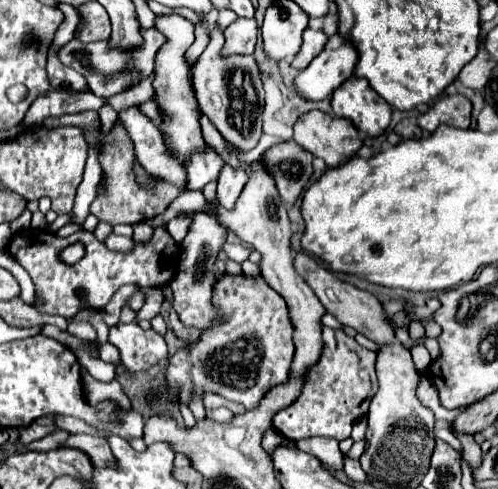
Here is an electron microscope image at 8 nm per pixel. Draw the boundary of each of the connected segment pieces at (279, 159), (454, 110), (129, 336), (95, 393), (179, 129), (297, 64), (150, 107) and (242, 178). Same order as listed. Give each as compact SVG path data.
M291 140L269 148L263 158L267 160L267 168L277 182L283 202L293 206L313 176L313 156Z
M443 94L429 106L429 110L425 114L421 114L417 118L417 124L427 132L433 132L439 124L447 124L447 126L465 130L465 128L469 128L469 120L471 120L469 98L465 98L463 94L453 94L453 96Z
M137 322L109 328L109 342L119 348L121 362L133 372L149 372L167 358L167 344L155 330L141 330Z
M83 372L83 382L85 382L85 390L87 390L87 398L91 404L97 404L101 400L115 400L121 408L129 408L131 402L129 398L123 394L121 384L117 380L111 382L99 382L95 380L89 372Z
M159 16L155 22L155 28L165 34L167 42L157 54L155 62L155 90L157 90L157 102L161 106L161 112L165 114L165 120L161 122L161 130L167 134L167 150L177 152L191 158L193 150L203 150L205 140L199 126L199 104L195 98L195 92L189 82L189 68L185 64L185 52L193 44L193 24L181 16Z
M305 28L305 32L303 32L303 44L301 44L301 50L297 52L297 56L293 60L293 68L297 68L297 70L307 68L309 62L323 50L325 42L327 42L327 34L323 30Z
M154 100L140 104L139 110L155 122L158 120L160 122L162 120L162 115L161 113L159 114L159 106Z
M225 164L217 180L217 202L223 208L233 208L239 198L239 192L247 184L247 176L249 174L245 168L233 168L231 164Z

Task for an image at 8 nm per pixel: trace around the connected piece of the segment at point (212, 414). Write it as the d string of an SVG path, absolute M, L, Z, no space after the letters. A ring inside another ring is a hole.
M213 408L213 410L207 410L207 418L213 418L213 420L217 420L217 422L229 424L231 418L233 418L233 412L227 410L227 408Z

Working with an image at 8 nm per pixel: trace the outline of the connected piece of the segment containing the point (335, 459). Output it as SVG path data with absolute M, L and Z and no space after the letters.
M313 436L313 438L303 438L297 440L295 446L303 452L311 452L313 456L319 456L319 460L329 468L337 470L343 468L343 454L339 450L339 442L323 436Z

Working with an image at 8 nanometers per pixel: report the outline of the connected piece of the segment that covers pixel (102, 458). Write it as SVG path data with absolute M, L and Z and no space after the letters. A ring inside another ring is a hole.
M71 434L61 446L65 446L65 448L79 448L83 454L89 456L89 460L91 460L91 464L95 468L105 468L105 466L111 466L115 462L107 440L97 438L97 436Z

